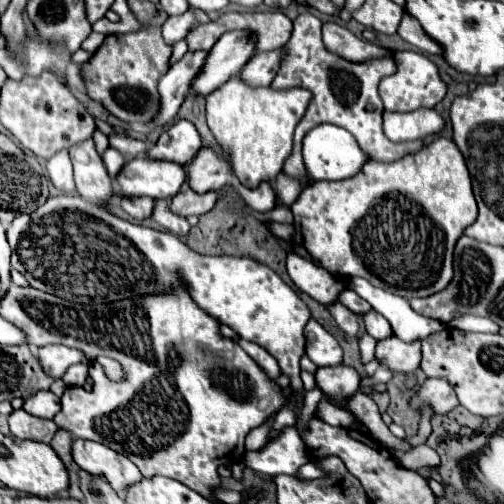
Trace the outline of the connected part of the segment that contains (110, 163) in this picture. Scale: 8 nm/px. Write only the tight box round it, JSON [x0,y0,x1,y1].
[104,146,124,180]

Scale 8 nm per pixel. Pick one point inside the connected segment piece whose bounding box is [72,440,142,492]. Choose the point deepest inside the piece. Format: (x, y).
(120, 473)

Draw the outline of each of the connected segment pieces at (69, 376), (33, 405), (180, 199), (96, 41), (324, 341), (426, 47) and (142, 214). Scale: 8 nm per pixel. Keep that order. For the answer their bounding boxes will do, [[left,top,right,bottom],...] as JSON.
[[62,364,88,386],[22,390,60,418],[170,188,218,216],[82,34,106,52],[304,320,342,366],[397,11,442,55],[122,198,156,220]]

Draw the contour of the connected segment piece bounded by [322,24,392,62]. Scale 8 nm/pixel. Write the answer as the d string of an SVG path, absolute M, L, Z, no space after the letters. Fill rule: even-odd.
M324 24L322 34L324 34L326 48L332 54L336 54L348 62L368 62L368 60L392 56L390 50L376 46L372 42L360 40L352 32L348 32L344 26L338 26L338 24Z

